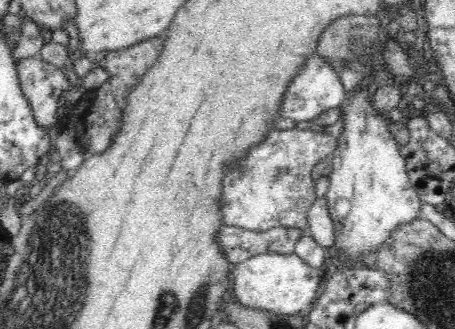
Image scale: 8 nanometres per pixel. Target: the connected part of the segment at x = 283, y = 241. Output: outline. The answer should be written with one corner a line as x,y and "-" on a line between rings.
223,225
219,227
217,242
229,263
237,265
267,252
291,255
306,230
307,228
273,227
269,231
251,231
243,227

